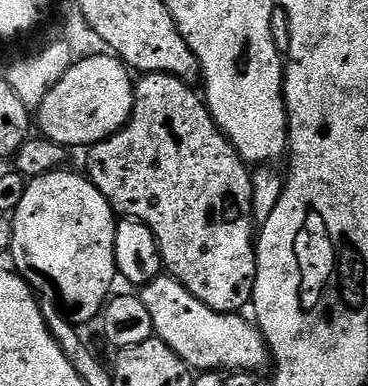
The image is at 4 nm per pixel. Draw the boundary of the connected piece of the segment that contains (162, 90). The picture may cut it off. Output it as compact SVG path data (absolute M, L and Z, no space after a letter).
M142 74L137 79L134 88L134 111L130 114L125 126L118 130L110 138L102 142L96 142L89 147L86 158L85 173L90 183L108 200L115 215L128 218L139 218L144 225L156 236L158 250L162 254L162 265L173 277L182 283L184 288L196 300L200 300L209 310L215 310L221 314L233 314L242 312L251 305L254 297L254 281L258 271L258 256L256 253L256 226L253 216L253 180L251 167L242 161L238 150L231 144L230 139L223 134L222 129L214 123L210 110L206 107L203 95L193 90L189 81L177 78L175 74Z

